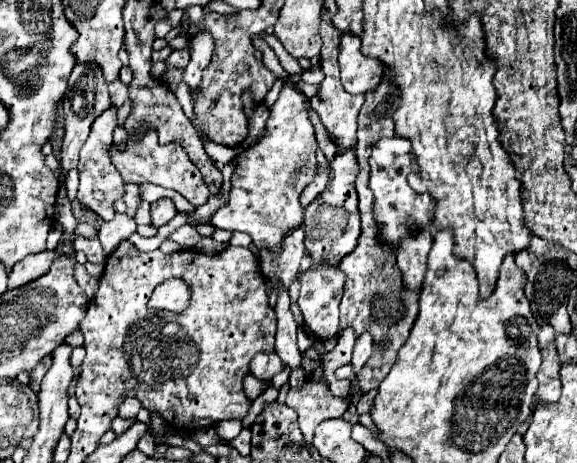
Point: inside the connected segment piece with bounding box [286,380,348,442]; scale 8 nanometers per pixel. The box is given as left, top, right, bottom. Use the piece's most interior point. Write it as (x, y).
(314, 403)

